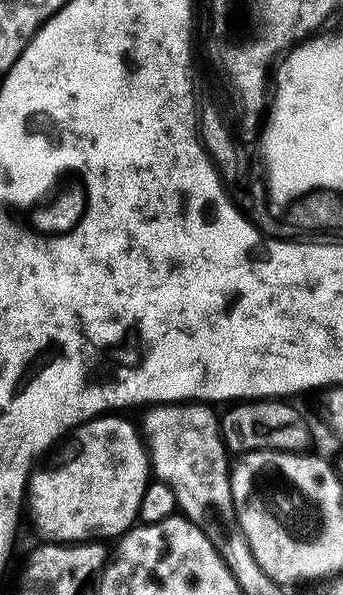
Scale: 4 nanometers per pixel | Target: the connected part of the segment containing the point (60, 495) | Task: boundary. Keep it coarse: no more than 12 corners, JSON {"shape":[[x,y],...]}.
{"shape":[[103,415],[78,454],[35,468],[28,517],[50,543],[117,539],[152,480],[139,426]]}

